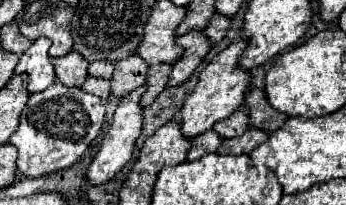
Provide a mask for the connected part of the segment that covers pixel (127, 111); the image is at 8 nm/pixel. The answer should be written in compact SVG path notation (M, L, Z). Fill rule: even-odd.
M141 85L141 89L135 89L133 93L129 93L129 95L125 95L121 99L121 103L119 103L119 107L115 111L115 117L113 117L113 125L111 125L109 133L103 137L99 153L95 155L95 161L87 169L89 183L95 185L95 183L103 183L103 181L113 179L131 161L131 155L135 151L135 141L137 141L137 137L141 135L141 129L143 129L141 97L143 97L145 91L147 91L147 85Z

